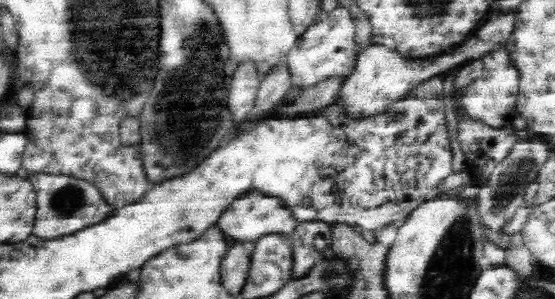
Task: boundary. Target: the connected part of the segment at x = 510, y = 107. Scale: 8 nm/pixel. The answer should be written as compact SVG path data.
M507 49L487 51L481 59L484 65L482 76L465 87L456 87L453 93L453 111L457 117L458 133L463 120L466 125L483 125L501 129L507 126L507 123L510 125L510 122L517 117L515 95L519 76L514 61L509 57L509 51Z

